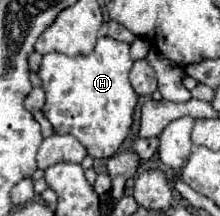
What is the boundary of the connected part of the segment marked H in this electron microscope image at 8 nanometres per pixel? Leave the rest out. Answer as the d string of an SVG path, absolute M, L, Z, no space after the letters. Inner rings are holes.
M111 36L99 38L93 52L87 56L67 56L61 52L45 54L37 70L45 92L45 106L41 110L55 134L75 136L93 158L115 156L131 130L137 106L137 94L129 84L131 66L129 44Z

